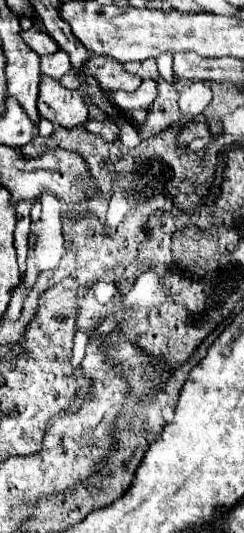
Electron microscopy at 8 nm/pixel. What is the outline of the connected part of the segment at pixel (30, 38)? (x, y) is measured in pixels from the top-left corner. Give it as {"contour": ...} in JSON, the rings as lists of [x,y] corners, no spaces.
{"contour":[[[34,28],[22,30],[22,40],[24,40],[38,56],[52,54],[52,52],[58,50],[58,44],[56,44],[48,34],[38,34],[38,30],[34,30]]]}

